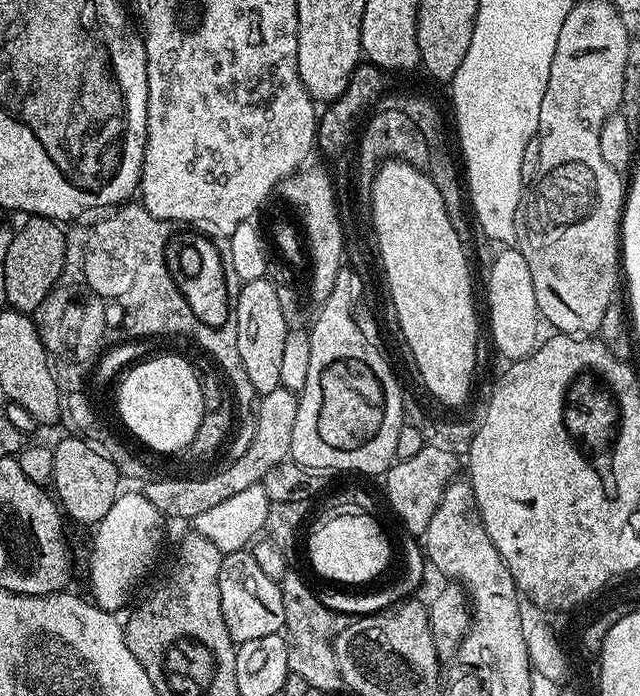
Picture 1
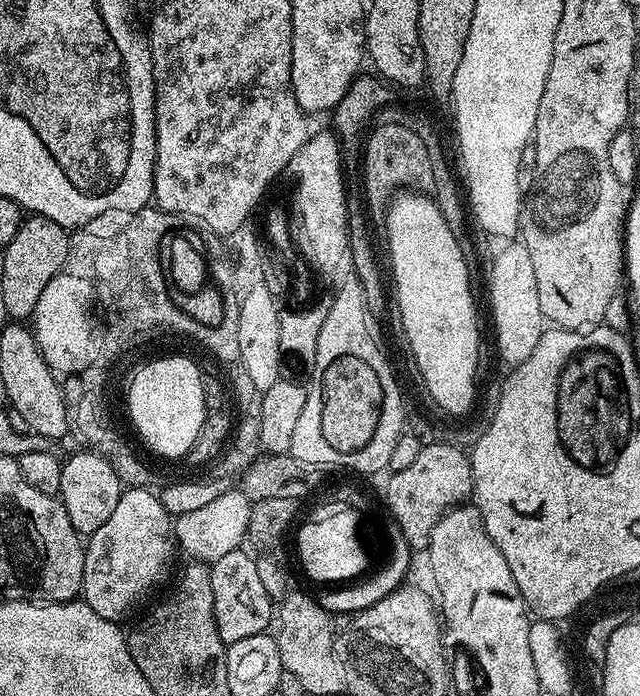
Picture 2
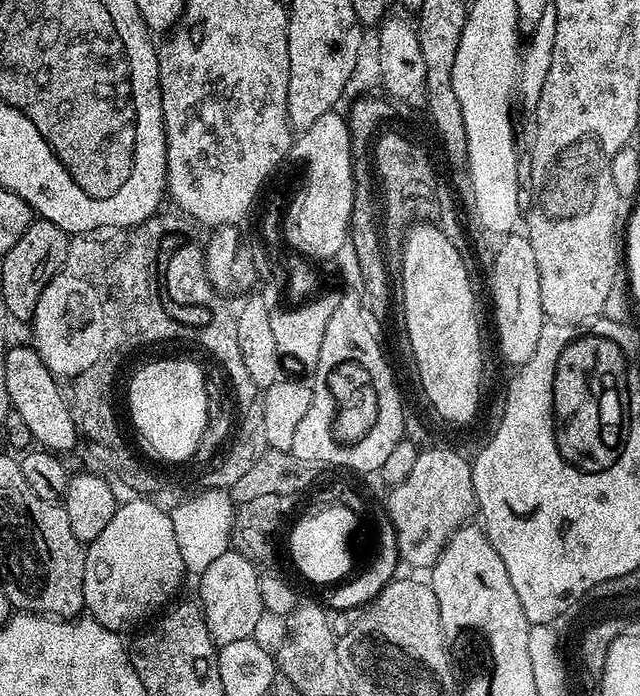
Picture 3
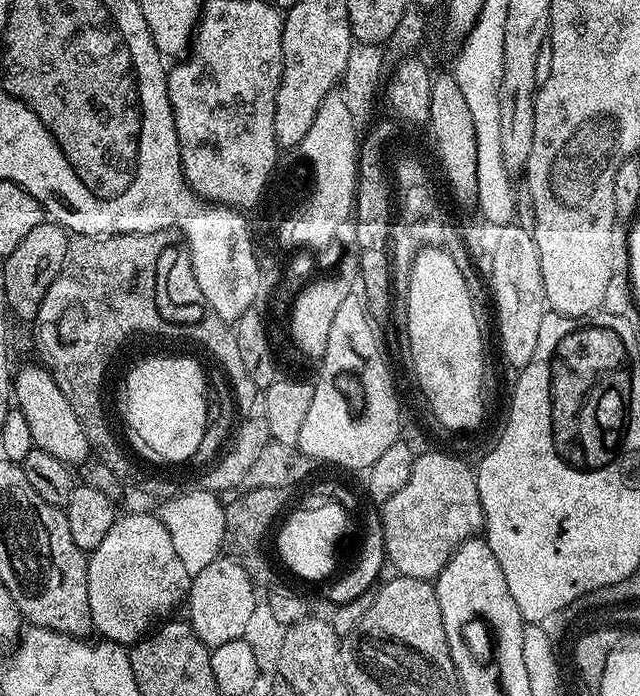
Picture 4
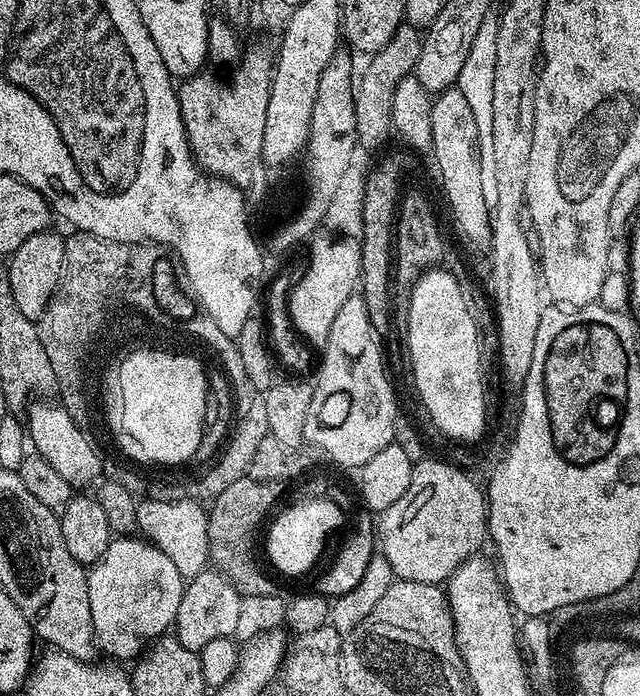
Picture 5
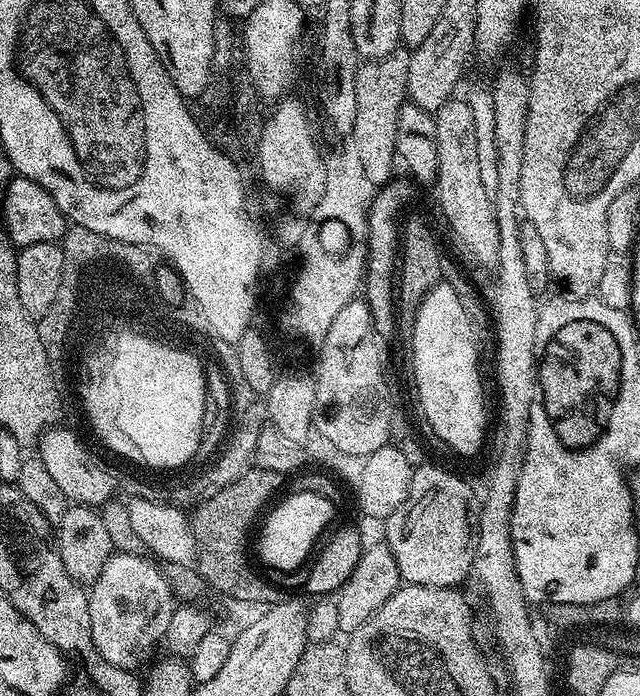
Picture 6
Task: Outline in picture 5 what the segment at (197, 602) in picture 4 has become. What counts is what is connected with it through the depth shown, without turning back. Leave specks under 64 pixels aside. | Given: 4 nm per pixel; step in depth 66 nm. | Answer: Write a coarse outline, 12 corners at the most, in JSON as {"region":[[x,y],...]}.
{"region":[[223,571],[185,583],[176,640],[200,652],[238,626],[240,592]]}

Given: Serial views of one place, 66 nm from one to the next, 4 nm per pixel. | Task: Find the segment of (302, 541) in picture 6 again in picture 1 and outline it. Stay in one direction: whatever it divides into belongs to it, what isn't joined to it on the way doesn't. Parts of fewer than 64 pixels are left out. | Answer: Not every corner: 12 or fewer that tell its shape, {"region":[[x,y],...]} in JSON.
{"region":[[340,510],[308,536],[324,582],[368,586],[394,544],[367,511]]}

